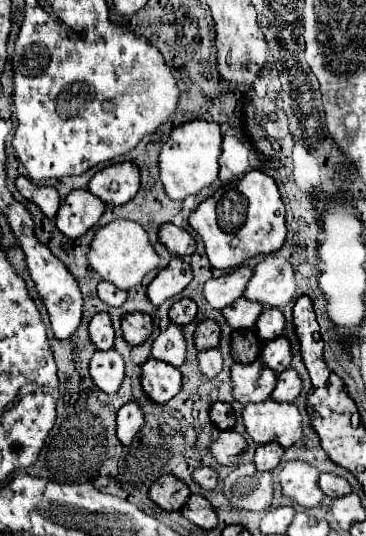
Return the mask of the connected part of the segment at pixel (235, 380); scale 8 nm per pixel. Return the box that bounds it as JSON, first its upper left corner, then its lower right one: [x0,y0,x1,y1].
[230,359,276,403]

